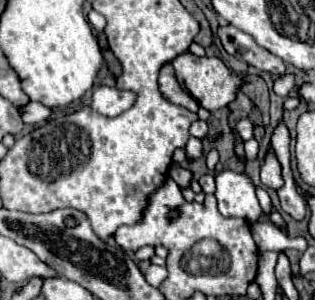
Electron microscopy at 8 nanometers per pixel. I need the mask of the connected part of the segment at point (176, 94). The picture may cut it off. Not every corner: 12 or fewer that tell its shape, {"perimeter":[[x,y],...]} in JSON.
{"perimeter":[[173,66],[159,72],[159,90],[167,100],[191,112],[197,100],[179,86]]}

